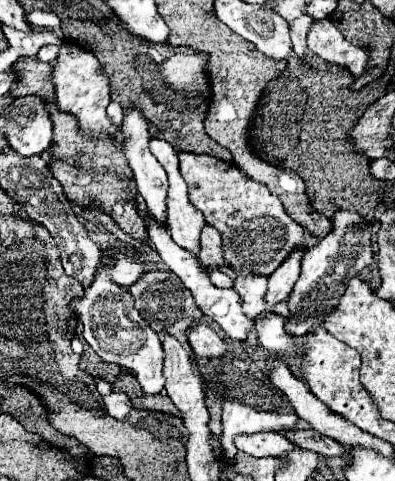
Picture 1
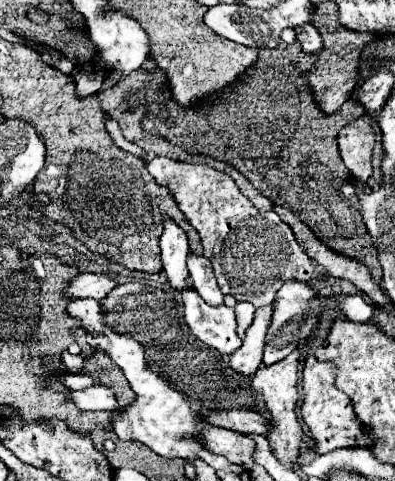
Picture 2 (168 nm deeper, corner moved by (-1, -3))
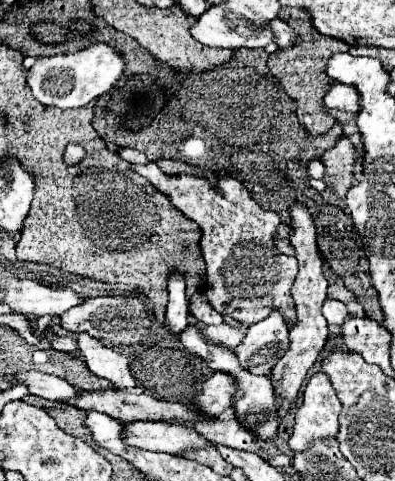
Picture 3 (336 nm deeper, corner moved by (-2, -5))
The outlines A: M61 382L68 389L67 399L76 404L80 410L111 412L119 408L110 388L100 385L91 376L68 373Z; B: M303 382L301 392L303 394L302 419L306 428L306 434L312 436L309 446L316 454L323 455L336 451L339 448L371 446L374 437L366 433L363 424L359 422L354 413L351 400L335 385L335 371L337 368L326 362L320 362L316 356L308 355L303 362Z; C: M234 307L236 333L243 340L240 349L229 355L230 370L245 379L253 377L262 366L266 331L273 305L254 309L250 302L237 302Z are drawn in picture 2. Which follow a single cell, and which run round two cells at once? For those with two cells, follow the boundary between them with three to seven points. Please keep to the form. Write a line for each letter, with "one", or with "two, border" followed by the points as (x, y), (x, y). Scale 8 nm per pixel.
A: two, border (98, 383), (79, 389), (70, 388), (68, 390)
B: one
C: two, border (255, 309), (251, 323), (246, 328), (243, 341)

